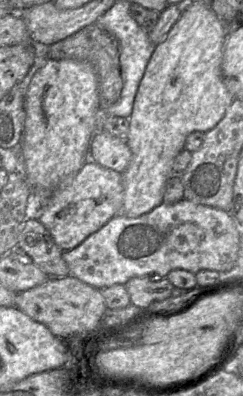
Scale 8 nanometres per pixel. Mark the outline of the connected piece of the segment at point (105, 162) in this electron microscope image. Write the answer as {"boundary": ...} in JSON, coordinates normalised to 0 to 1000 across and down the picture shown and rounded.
{"boundary":[[[432,328],[387,338],[370,359],[366,386],[399,414],[494,437],[519,429],[543,396],[519,354]]]}

